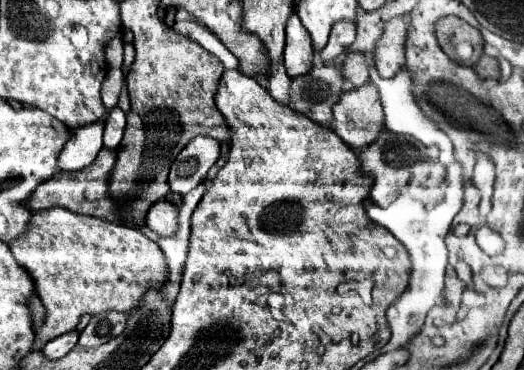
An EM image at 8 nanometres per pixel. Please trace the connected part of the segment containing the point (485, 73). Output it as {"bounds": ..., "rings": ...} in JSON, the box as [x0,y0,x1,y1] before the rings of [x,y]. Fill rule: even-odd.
{"bounds":[473,56,499,80],"rings":[[[481,56],[479,62],[473,66],[473,70],[481,80],[497,80],[499,78],[499,64],[491,56]]]}

